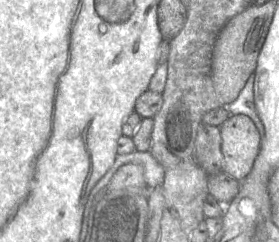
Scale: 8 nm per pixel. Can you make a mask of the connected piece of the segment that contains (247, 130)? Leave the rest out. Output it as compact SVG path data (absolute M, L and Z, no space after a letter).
M244 114L230 115L220 126L223 172L238 181L250 173L261 138L254 122Z

